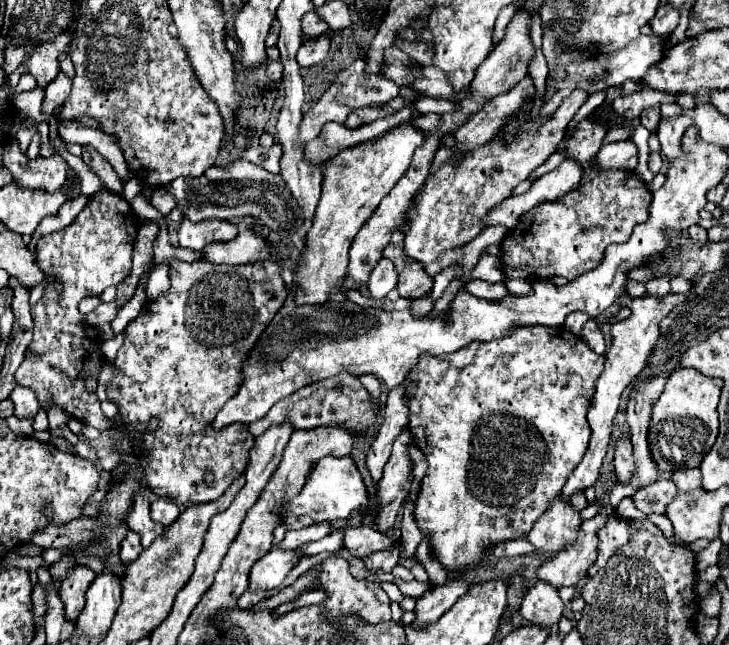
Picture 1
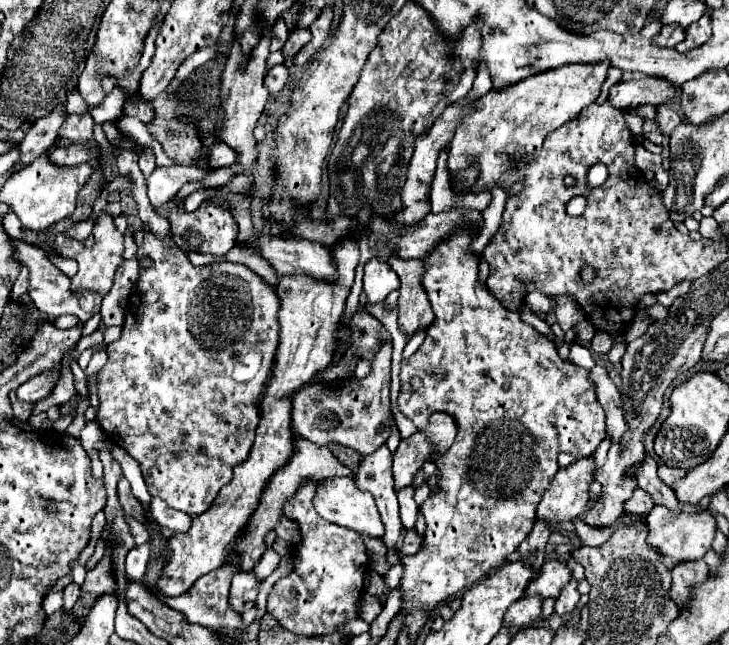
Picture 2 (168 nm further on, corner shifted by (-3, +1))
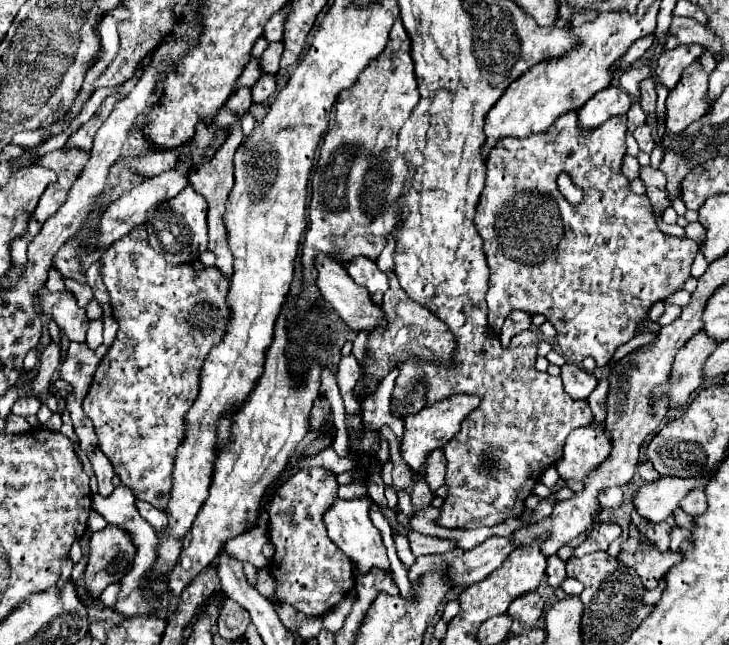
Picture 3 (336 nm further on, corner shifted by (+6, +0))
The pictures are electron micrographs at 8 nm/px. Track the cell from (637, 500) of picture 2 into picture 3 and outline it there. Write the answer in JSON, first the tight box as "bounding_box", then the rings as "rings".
{"bounding_box":[599,487,623,509],"rings":[[[609,487],[599,495],[599,503],[603,507],[611,507],[611,509],[619,509],[623,505],[623,491],[621,487]]]}

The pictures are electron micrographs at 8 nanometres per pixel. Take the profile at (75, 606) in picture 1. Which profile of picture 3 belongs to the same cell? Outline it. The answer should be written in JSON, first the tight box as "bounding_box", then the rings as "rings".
{"bounding_box":[85,525,137,597],"rings":[[[107,525],[105,529],[93,533],[89,543],[91,553],[85,569],[85,585],[97,597],[107,585],[113,581],[117,583],[129,571],[137,549],[131,535],[117,525]]]}

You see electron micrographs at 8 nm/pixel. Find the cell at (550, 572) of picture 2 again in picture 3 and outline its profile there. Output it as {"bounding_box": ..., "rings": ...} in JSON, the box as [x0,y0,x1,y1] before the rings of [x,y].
{"bounding_box":[509,593,543,627],"rings":[[[527,593],[527,595],[521,595],[517,597],[511,605],[509,605],[509,617],[511,619],[517,619],[521,621],[525,627],[533,627],[539,617],[541,617],[541,611],[543,611],[543,601],[539,597],[539,593]]]}

